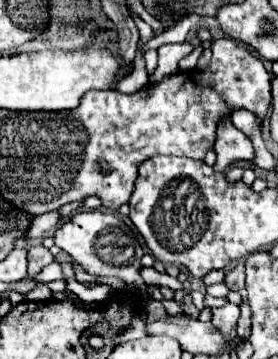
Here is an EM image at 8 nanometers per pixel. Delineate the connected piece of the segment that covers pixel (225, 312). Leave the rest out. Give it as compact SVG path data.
M224 304L222 308L214 308L212 310L212 324L228 338L234 338L237 335L236 326L238 316L240 316L240 308L236 304Z

